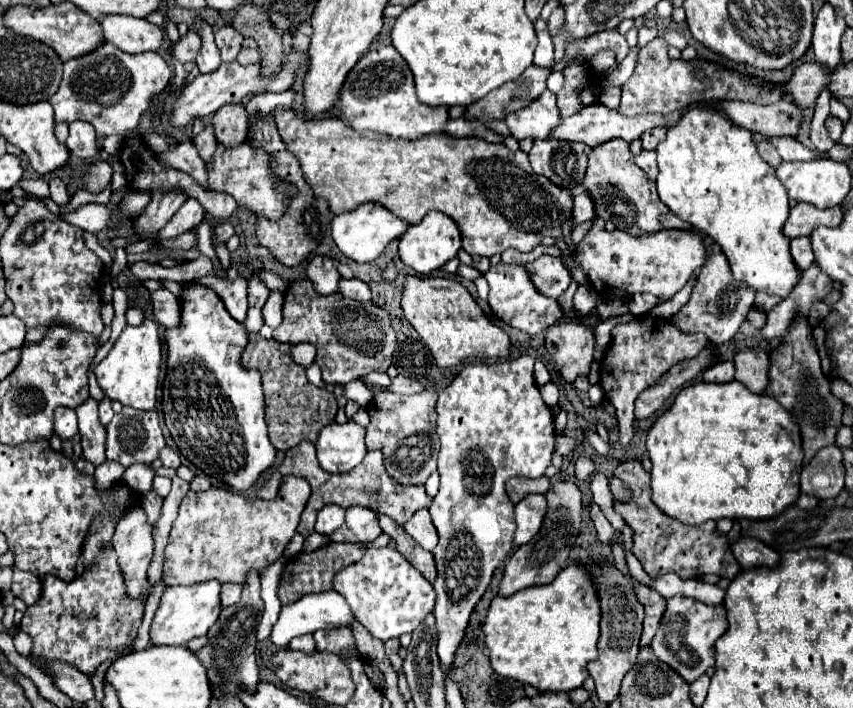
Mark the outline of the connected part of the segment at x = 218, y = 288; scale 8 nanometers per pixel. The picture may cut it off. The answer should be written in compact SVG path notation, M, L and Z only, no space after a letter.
M205 276L199 280L199 284L213 288L221 296L229 314L237 322L245 320L245 314L247 314L247 280L243 276L237 276L235 280L219 278L219 276Z

